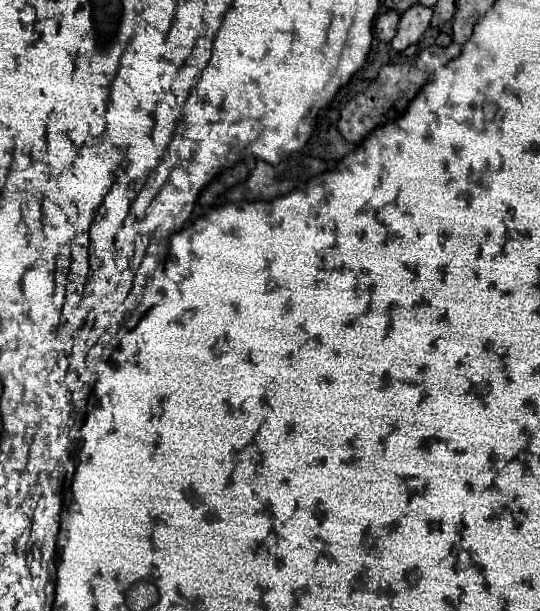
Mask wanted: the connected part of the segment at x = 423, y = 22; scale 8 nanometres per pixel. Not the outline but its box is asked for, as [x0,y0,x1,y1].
[391,3,433,51]

